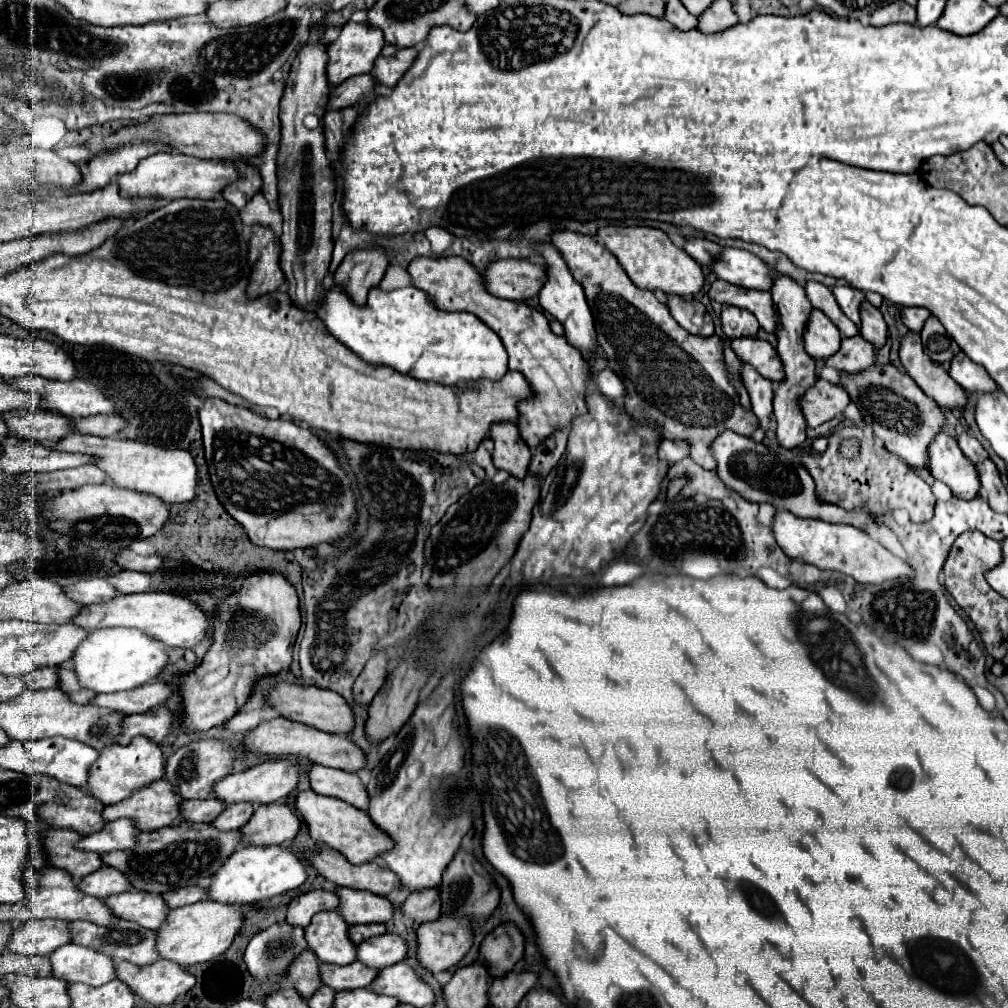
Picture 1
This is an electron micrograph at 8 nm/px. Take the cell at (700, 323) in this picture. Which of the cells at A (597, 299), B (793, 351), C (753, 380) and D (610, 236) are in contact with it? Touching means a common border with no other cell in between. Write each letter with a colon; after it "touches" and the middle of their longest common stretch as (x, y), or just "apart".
A: touches (685, 328)
B: apart
C: apart
D: touches (680, 296)

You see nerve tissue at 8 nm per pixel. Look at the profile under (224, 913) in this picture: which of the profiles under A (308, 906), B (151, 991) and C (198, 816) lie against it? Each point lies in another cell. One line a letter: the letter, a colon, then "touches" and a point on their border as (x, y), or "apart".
A: apart
B: touches (173, 962)
C: apart

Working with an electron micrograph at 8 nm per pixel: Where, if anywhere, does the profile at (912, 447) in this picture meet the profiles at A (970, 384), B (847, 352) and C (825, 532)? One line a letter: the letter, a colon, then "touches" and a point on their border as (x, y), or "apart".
A: apart
B: touches (856, 372)
C: apart

